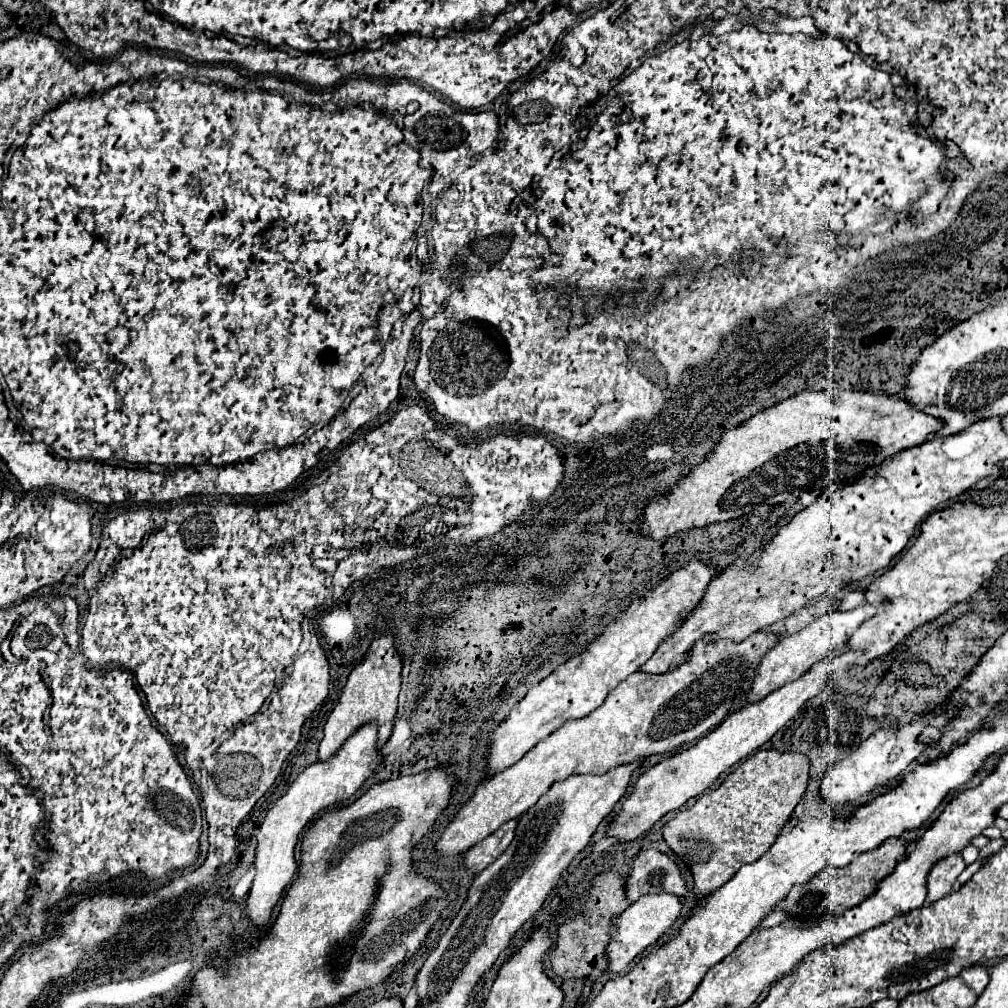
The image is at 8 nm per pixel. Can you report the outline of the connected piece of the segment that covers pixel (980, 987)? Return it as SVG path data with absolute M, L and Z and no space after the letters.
M975 964L975 966L963 968L959 976L961 976L961 978L965 980L965 984L967 984L969 988L973 988L973 992L977 992L977 994L981 994L981 992L985 990L985 986L989 984L989 972L987 972L987 968L985 968L983 964Z

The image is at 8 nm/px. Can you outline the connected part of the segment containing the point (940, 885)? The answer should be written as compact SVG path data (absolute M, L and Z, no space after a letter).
M961 854L945 856L943 860L935 862L927 874L927 904L947 896L951 892L951 884L963 870L965 862L961 860Z

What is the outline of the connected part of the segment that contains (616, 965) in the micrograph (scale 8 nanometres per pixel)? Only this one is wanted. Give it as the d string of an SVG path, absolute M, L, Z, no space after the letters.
M653 894L653 896L641 896L637 902L633 902L625 912L621 912L617 918L613 918L615 932L611 934L611 944L605 948L607 956L607 968L611 972L625 972L625 968L651 944L657 942L657 938L671 930L673 922L677 920L681 912L681 898L677 896L665 896L665 894Z

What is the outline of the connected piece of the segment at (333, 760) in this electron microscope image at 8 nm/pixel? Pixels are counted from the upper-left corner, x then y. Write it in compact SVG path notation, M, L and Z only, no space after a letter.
M367 722L361 728L357 728L329 760L325 762L319 760L311 764L309 768L305 768L293 780L287 794L283 794L273 804L257 836L257 856L255 856L257 874L255 874L249 900L247 900L247 916L251 922L255 922L257 926L267 924L275 904L283 896L283 890L293 880L297 872L295 844L305 824L311 818L315 818L317 812L323 812L325 808L335 808L347 798L351 798L355 790L375 772L375 764L379 756L381 756L381 748L377 748L377 724Z

